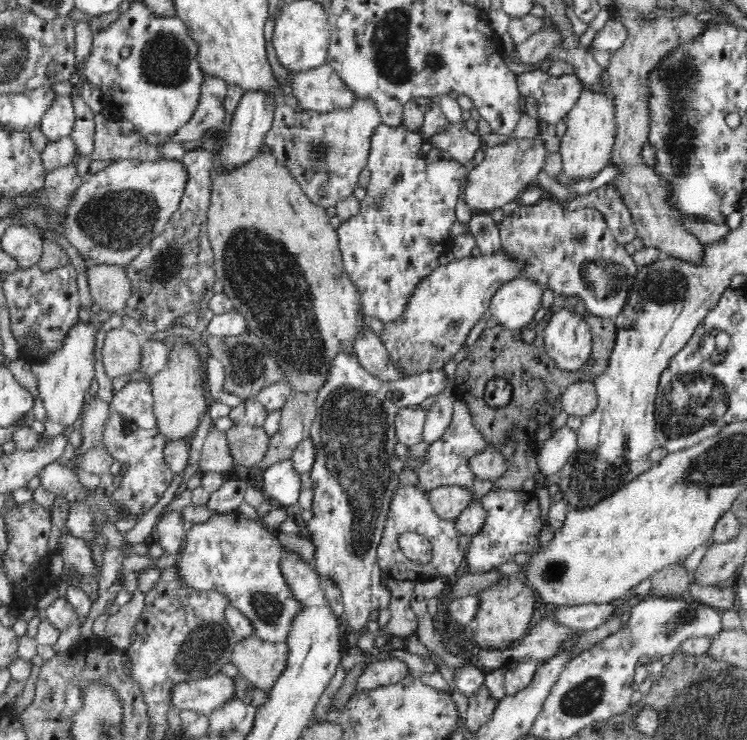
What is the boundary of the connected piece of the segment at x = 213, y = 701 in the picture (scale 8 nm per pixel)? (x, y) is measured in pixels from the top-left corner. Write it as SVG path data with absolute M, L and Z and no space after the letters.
M220 672L190 685L181 685L175 691L174 705L208 716L237 699L239 685L236 679Z

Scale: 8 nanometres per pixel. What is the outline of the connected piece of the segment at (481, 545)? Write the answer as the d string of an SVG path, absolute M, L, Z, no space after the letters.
M492 488L481 498L482 505L488 509L488 520L476 536L470 538L470 549L463 559L466 562L468 574L482 574L498 569L502 564L515 562L514 557L538 546L537 538L540 532L539 502L535 492L508 491Z

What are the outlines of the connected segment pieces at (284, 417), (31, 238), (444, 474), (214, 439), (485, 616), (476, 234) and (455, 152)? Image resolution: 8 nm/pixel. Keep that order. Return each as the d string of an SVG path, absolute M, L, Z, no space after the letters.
M292 392L282 407L279 430L269 438L266 456L257 464L260 470L288 460L294 449L309 438L309 428L316 416L317 403L313 394Z
M10 226L5 230L1 241L1 248L14 258L22 270L34 268L40 263L45 240L32 226Z
M459 397L453 402L453 413L454 420L452 420L452 424L448 426L448 430L444 432L440 440L432 442L432 446L428 448L429 451L426 454L424 466L417 470L419 478L417 486L425 492L444 485L472 486L474 476L465 466L465 460L476 451L486 448L485 442L474 428L474 421L468 405Z
M213 420L206 428L206 437L202 445L201 457L197 461L196 473L230 472L232 460L228 452L226 431L220 430Z
M505 578L498 585L484 590L482 594L485 602L480 606L481 612L472 630L477 646L494 650L494 652L504 652L514 648L514 644L518 644L528 635L539 594L530 584L524 584L518 578Z
M473 208L468 222L469 231L482 253L489 253L501 244L500 226L492 218L491 212Z
M452 127L446 133L431 139L433 146L448 151L450 153L449 159L462 165L472 162L474 156L478 154L478 150L481 150L484 145L482 136L465 128Z

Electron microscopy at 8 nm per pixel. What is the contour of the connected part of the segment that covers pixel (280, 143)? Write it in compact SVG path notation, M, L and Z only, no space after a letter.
M358 100L350 111L330 113L296 112L287 105L274 107L272 127L261 151L270 152L270 156L282 163L309 200L325 210L353 194L358 177L367 166L370 136L380 121L374 103L366 100Z

